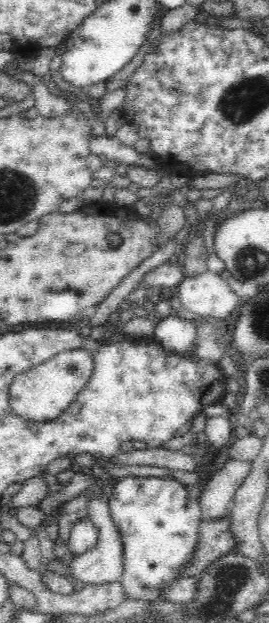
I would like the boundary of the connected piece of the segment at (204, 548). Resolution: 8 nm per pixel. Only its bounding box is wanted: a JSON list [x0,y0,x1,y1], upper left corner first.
[180,514,238,577]

